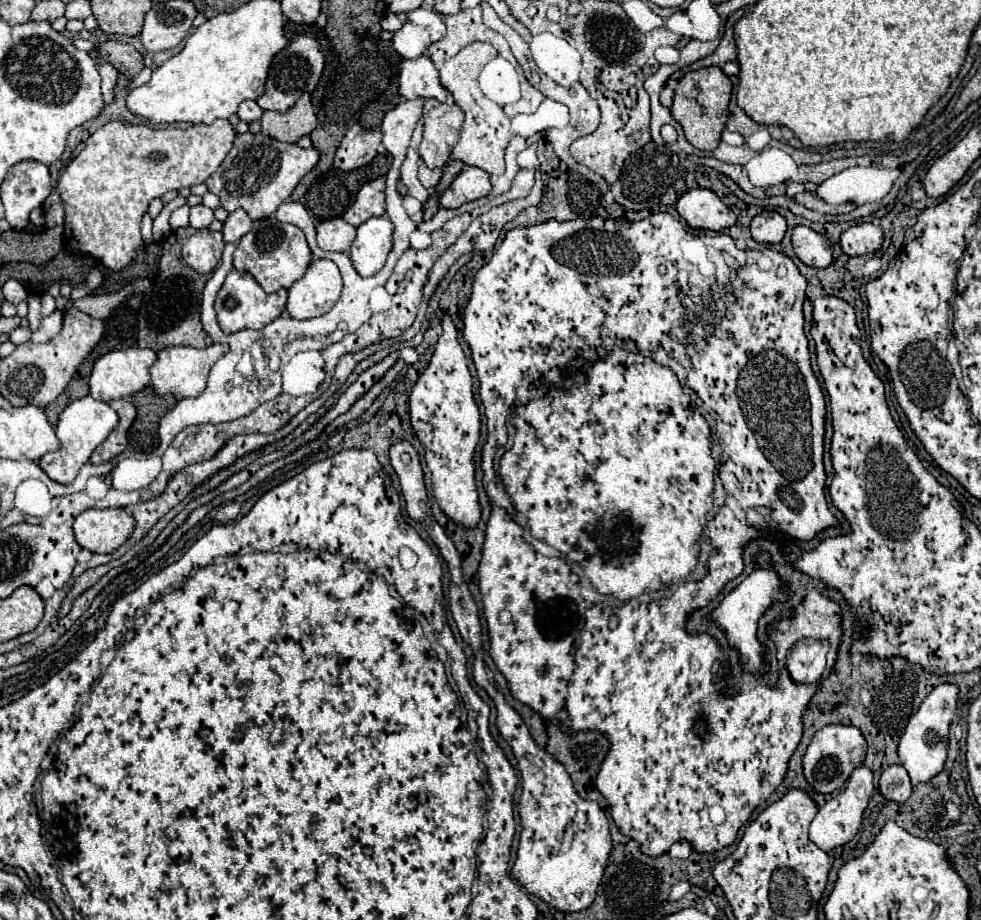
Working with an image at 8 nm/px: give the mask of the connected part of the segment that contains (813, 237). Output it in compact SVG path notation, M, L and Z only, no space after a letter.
M799 225L799 227L793 229L791 241L793 241L795 255L805 265L817 267L817 269L831 265L833 255L831 255L831 249L827 245L827 239L821 233L817 233L817 231L813 231L805 225Z

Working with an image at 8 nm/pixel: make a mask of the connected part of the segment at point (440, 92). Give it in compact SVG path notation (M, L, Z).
M427 55L417 59L401 59L399 61L399 93L405 99L415 97L433 97L437 101L447 101L449 93L443 89L439 81L439 73L433 67Z

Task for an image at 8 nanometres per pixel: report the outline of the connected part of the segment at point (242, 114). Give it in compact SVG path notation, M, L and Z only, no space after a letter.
M243 101L243 103L239 105L237 115L239 115L239 119L241 119L241 121L251 123L251 121L259 121L259 119L261 119L263 109L261 109L255 101Z

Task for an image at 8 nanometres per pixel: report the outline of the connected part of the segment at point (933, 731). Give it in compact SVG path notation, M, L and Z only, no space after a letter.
M953 683L937 685L921 703L919 711L909 719L901 739L899 739L899 759L903 767L909 771L911 783L927 783L931 777L943 771L947 759L947 743L949 743L949 723L955 717L959 689Z

